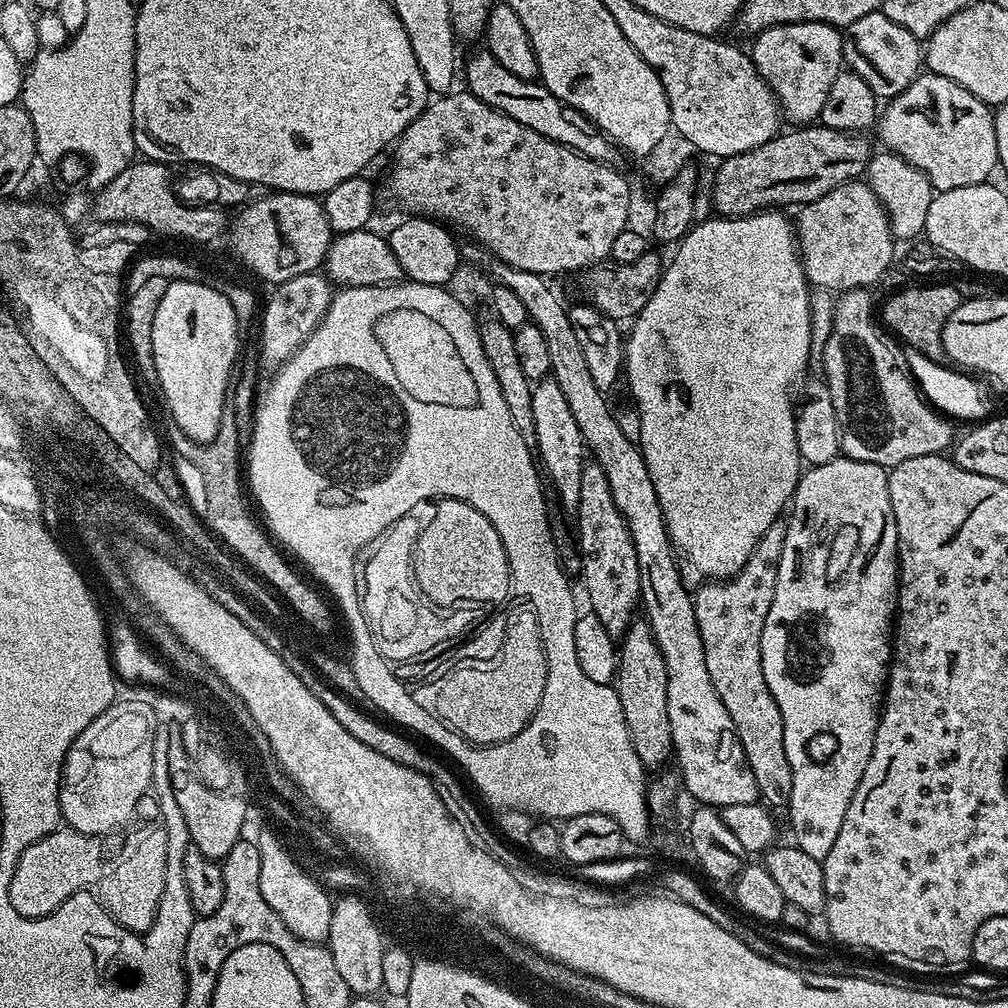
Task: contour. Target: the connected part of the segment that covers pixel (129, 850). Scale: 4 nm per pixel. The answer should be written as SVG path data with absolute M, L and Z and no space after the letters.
M144 826L134 831L126 840L118 860L110 871L98 884L98 899L111 916L122 925L123 928L132 932L147 932L153 924L157 914L158 902L161 900L162 890L165 889L166 874L166 834L162 826Z

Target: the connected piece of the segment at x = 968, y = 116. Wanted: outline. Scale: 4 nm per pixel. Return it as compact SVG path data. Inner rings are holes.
M924 70L906 86L898 95L891 97L883 105L878 116L880 140L885 149L898 154L906 162L928 176L936 192L958 190L962 186L983 184L989 179L992 171L998 168L998 142L996 141L996 117L993 109L983 104L978 97L970 94L958 82L950 82L950 78L942 78L938 74Z

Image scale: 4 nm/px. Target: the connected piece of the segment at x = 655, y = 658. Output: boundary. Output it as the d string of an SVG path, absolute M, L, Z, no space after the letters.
M643 618L633 619L632 625L624 631L619 641L614 687L622 702L622 714L626 718L626 730L630 730L630 742L634 742L634 750L645 769L656 770L664 766L659 764L664 764L667 760L669 763L673 751L670 714L666 714L666 662L662 658L662 650L658 650L658 642L654 642L654 634L647 620Z

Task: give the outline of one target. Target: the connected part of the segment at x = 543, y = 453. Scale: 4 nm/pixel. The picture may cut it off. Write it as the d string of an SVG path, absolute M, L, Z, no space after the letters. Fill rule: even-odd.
M551 378L535 381L532 396L538 460L542 465L543 475L547 483L548 480L552 483L561 506L575 510L578 506L578 486L582 486L582 470L586 463L582 430L578 430L578 422L574 422L574 413L570 406L566 406L566 398L562 395L562 390L558 390L558 382Z

